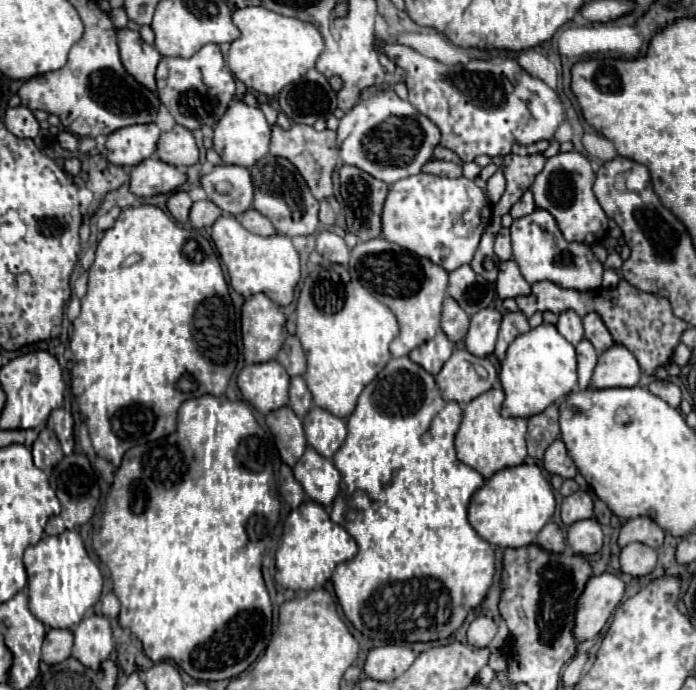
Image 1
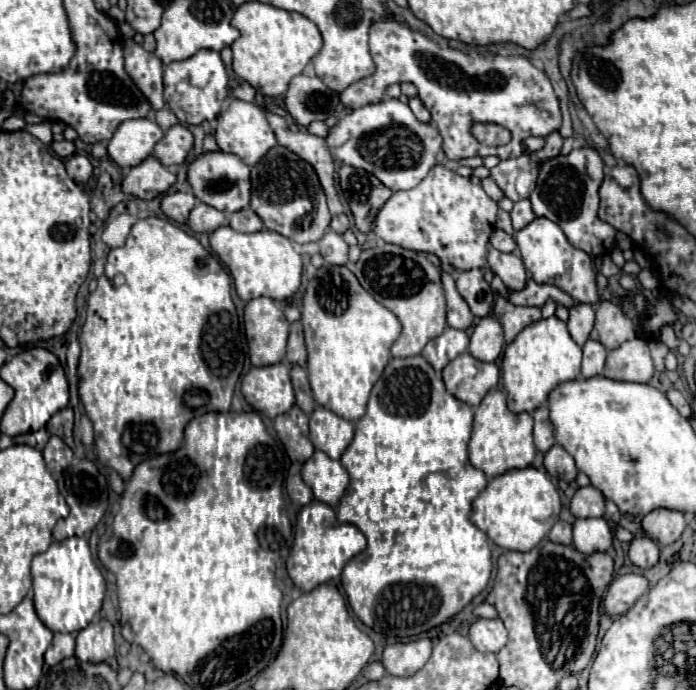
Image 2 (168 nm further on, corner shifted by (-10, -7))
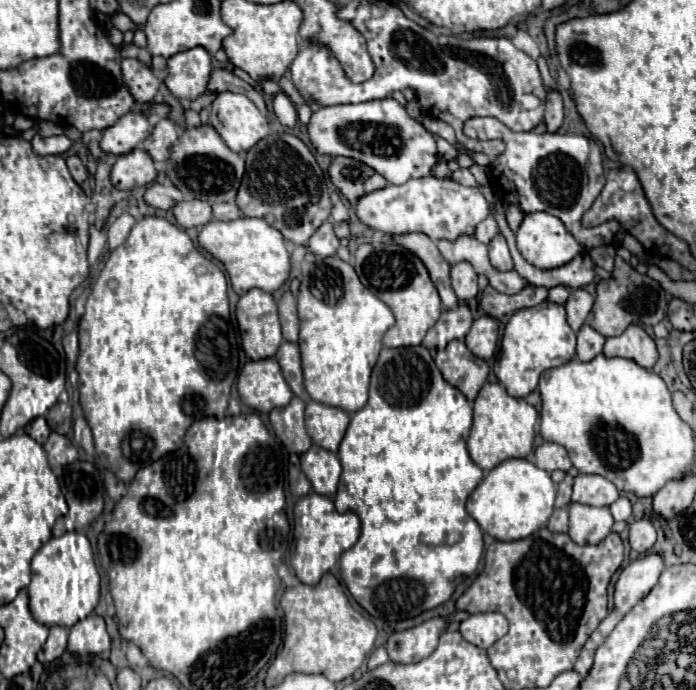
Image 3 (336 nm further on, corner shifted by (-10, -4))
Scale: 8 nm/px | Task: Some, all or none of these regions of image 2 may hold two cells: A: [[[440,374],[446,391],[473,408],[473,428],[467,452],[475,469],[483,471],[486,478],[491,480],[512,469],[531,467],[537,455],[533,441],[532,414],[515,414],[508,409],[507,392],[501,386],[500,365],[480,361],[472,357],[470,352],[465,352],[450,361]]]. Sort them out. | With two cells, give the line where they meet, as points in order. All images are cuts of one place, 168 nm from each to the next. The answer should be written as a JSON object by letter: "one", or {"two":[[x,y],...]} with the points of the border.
{"A":{"two":[[500,386],[492,388],[473,408]]}}

